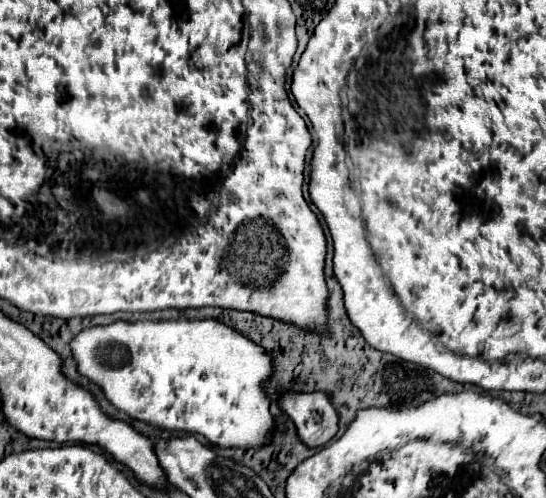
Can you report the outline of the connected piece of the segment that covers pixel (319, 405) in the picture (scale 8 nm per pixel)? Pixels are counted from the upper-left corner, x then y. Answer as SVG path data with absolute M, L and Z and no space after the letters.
M323 392L285 394L281 408L291 416L299 438L303 438L309 448L325 446L339 430L339 416Z

